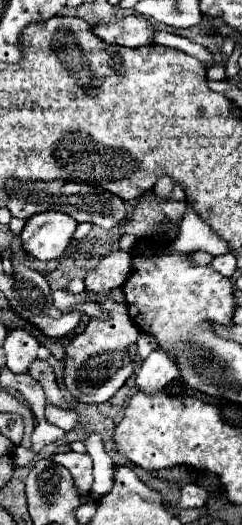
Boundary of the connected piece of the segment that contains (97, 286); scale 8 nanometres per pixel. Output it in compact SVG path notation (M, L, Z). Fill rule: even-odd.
M113 251L103 261L87 273L85 285L93 293L107 293L113 287L121 287L125 283L125 273L129 273L131 255L125 251Z

